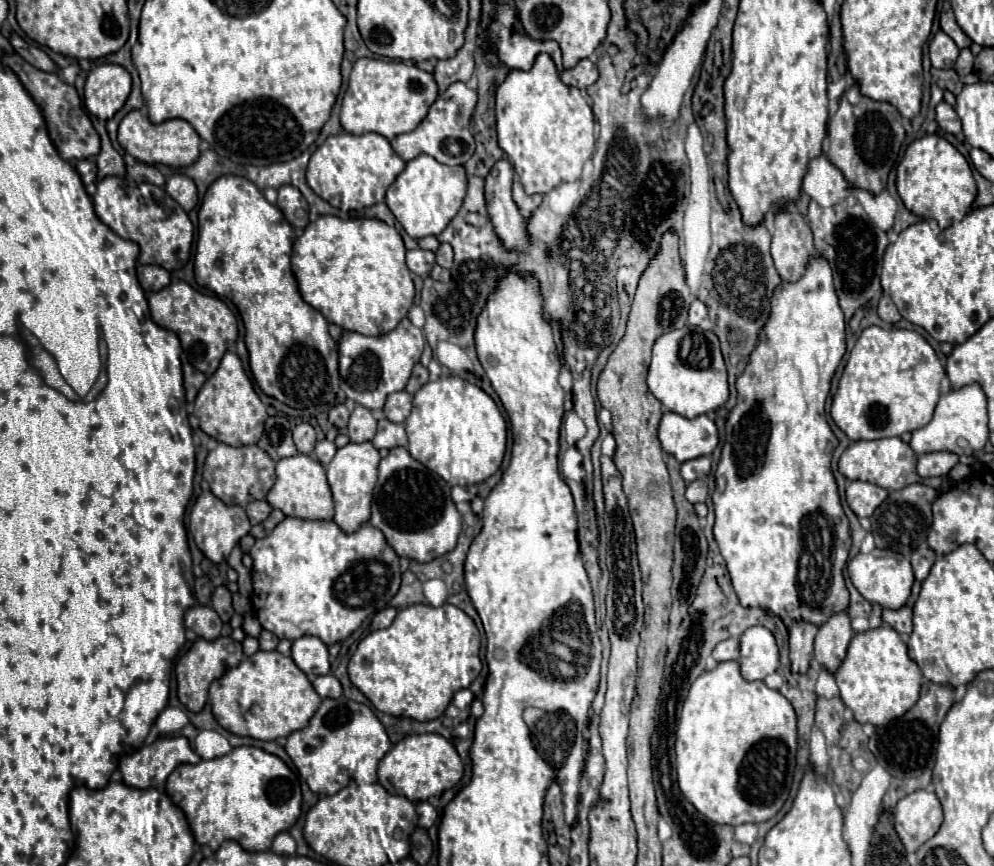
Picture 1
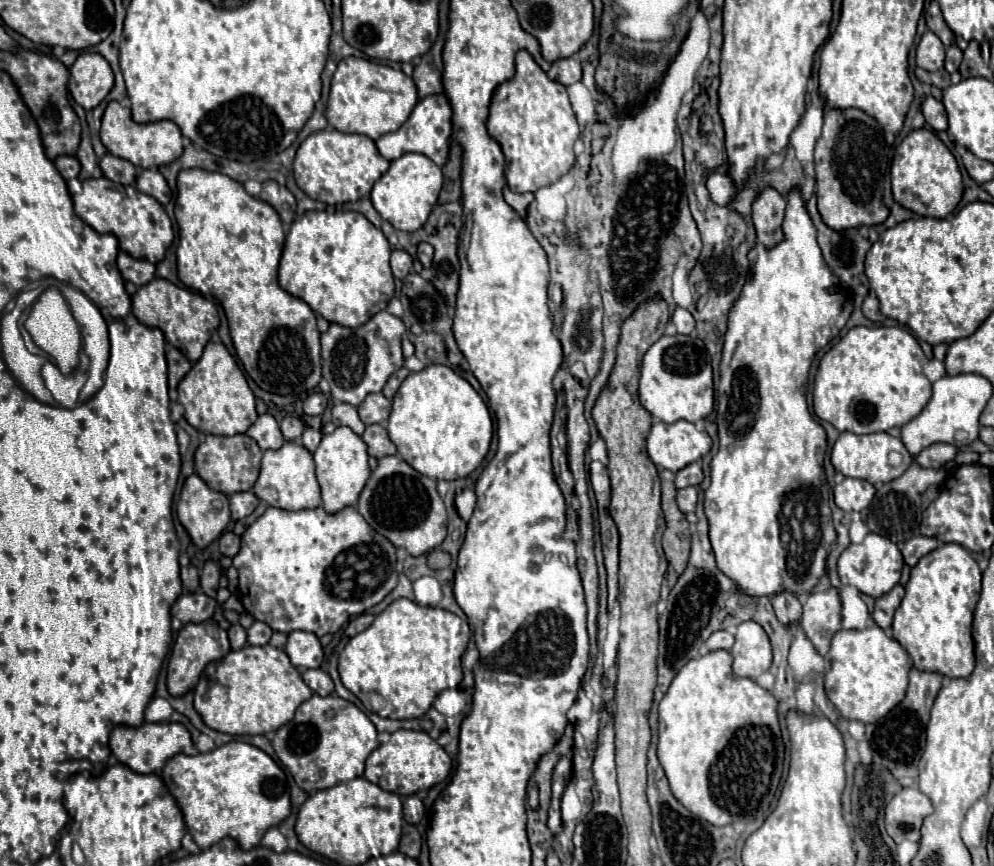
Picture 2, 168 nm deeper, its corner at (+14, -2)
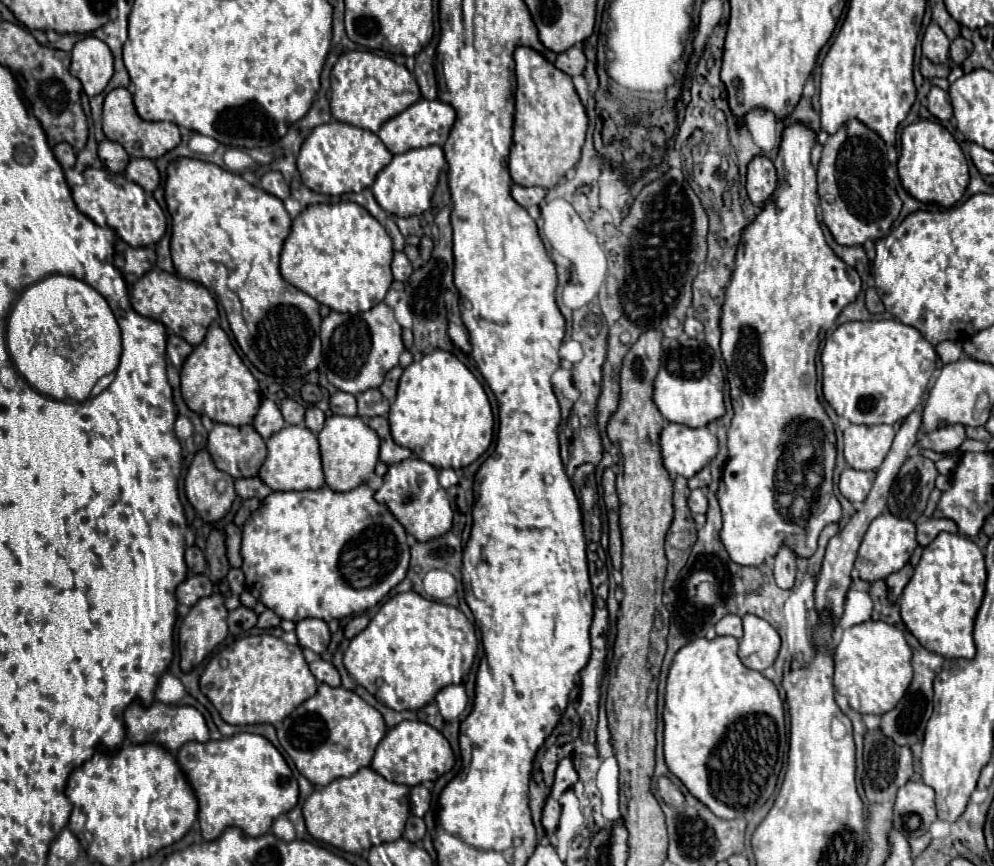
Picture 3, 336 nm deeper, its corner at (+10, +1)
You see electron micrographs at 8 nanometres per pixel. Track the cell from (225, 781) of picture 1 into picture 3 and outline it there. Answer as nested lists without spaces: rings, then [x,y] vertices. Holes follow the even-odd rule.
[[[237,733],[219,741],[191,741],[177,751],[177,761],[199,799],[199,825],[205,841],[217,839],[225,827],[239,827],[251,837],[265,835],[279,815],[295,807],[299,797],[285,757],[263,735]]]

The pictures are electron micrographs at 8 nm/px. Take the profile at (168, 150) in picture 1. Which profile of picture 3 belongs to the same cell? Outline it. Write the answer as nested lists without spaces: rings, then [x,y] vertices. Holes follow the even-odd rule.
[[[125,87],[109,91],[107,97],[105,97],[105,103],[103,103],[103,133],[107,135],[107,139],[119,141],[131,157],[145,157],[145,159],[157,159],[163,153],[167,153],[169,149],[177,147],[179,141],[181,141],[181,133],[179,133],[179,127],[175,123],[143,121],[137,115],[135,105],[133,105],[133,97]]]

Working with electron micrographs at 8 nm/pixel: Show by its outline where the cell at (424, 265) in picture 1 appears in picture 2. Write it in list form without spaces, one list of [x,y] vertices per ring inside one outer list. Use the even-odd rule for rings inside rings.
[[[405,250],[391,252],[391,270],[393,270],[395,278],[405,278],[409,274],[411,266],[413,266],[413,258],[409,252],[405,252]]]

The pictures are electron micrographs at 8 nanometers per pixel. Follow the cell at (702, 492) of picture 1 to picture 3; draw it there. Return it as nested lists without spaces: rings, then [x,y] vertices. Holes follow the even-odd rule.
[[[701,489],[691,491],[691,495],[689,495],[689,509],[693,513],[705,513],[707,511],[707,497],[703,495]]]

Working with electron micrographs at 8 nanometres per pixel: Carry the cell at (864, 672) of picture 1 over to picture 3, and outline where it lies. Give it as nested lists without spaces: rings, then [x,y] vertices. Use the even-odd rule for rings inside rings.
[[[865,621],[845,629],[835,647],[835,689],[859,713],[883,715],[905,695],[911,679],[911,647],[901,629],[885,621]]]

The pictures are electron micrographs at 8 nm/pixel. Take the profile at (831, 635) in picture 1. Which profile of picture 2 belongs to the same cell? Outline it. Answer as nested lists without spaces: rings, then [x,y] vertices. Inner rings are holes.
[[[835,588],[813,592],[803,600],[801,628],[815,650],[825,656],[833,634],[841,630],[841,600]]]

